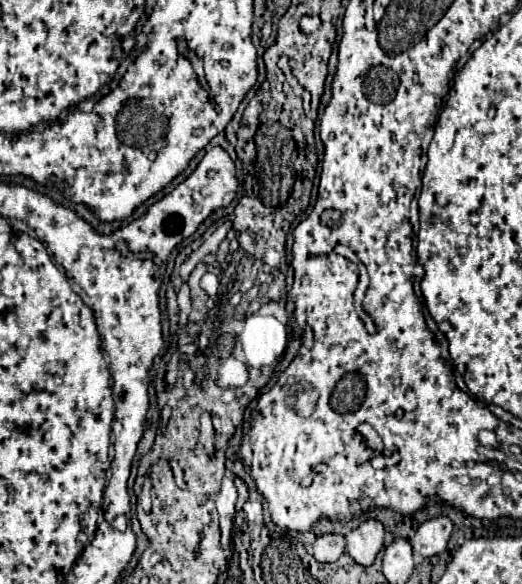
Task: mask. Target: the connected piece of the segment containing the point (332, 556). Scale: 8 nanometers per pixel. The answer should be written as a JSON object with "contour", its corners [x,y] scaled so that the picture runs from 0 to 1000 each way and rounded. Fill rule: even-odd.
{"contour":[[[623,914],[600,932],[600,955],[615,966],[634,966],[649,959],[661,945],[661,921],[653,914]]]}

